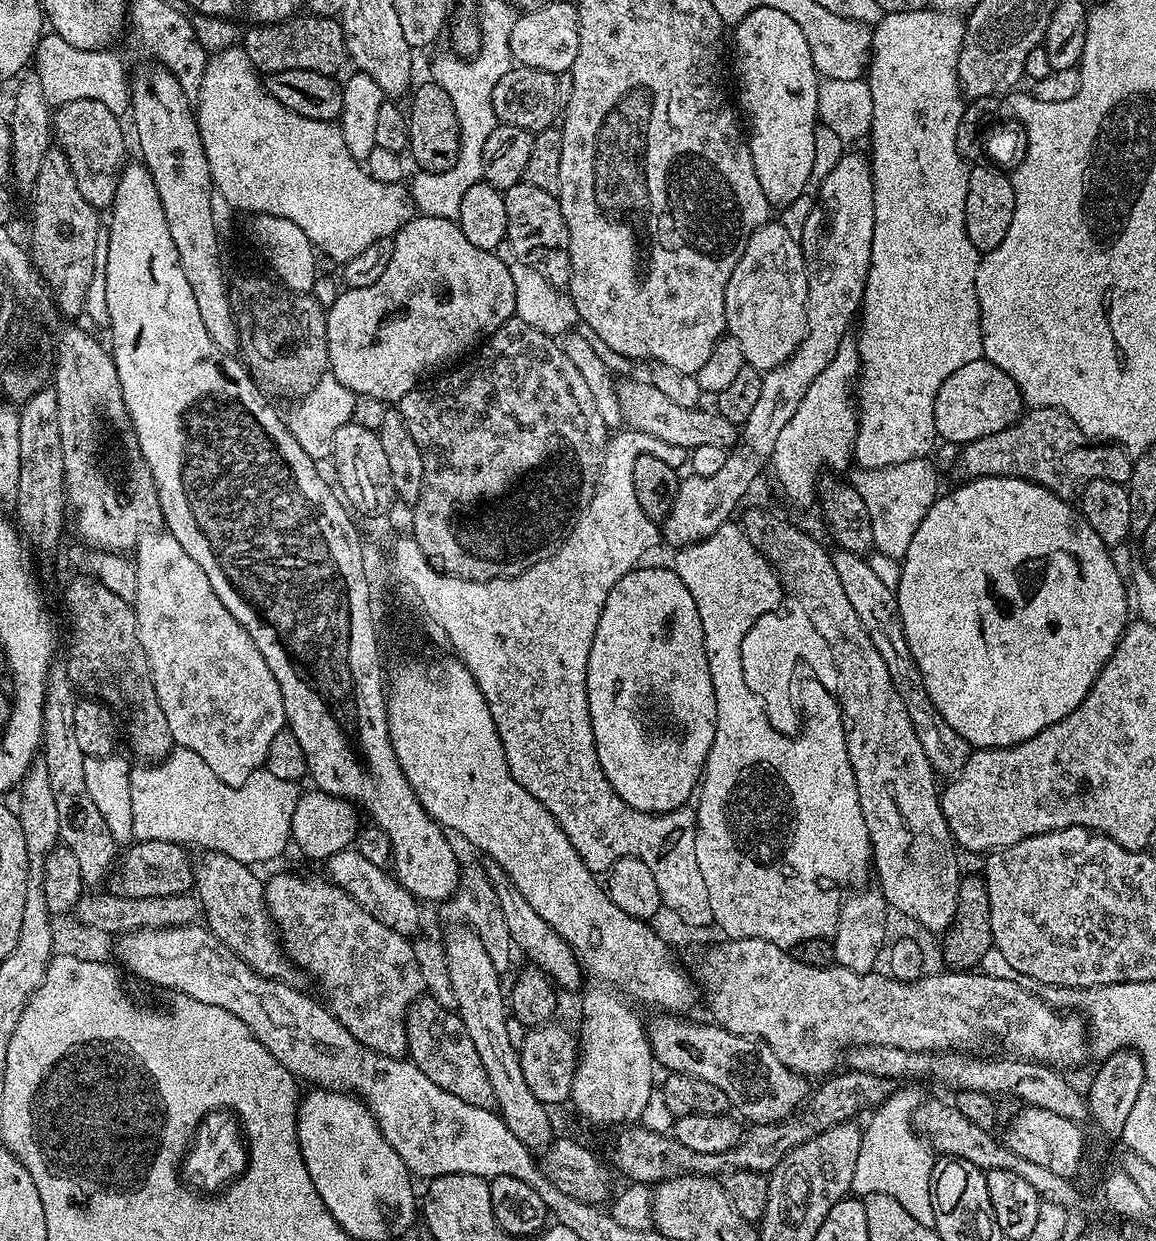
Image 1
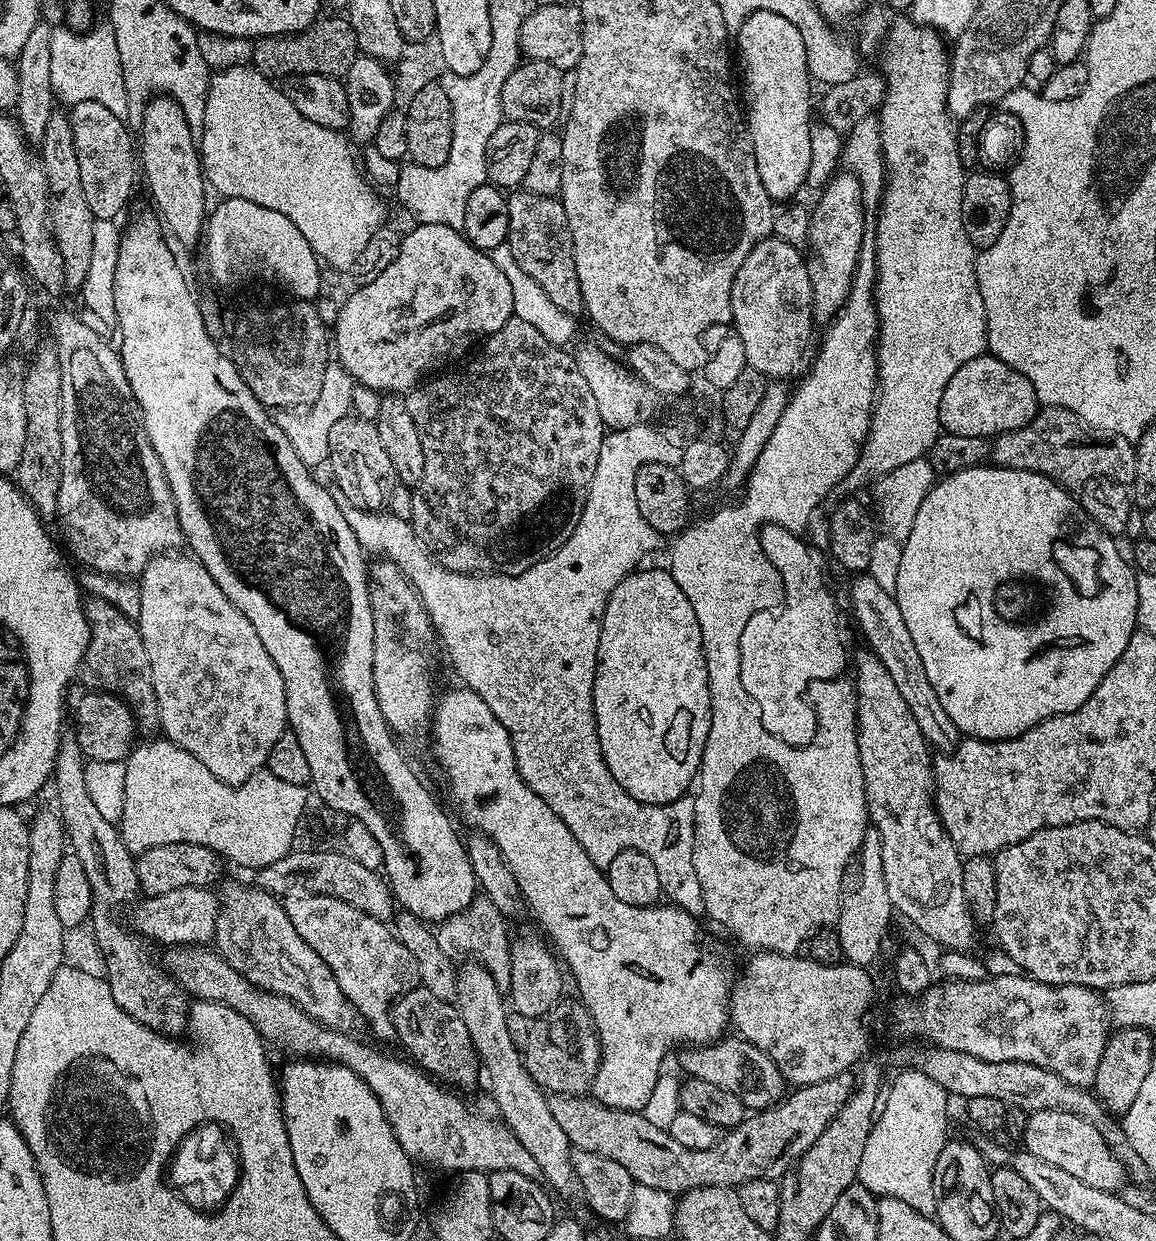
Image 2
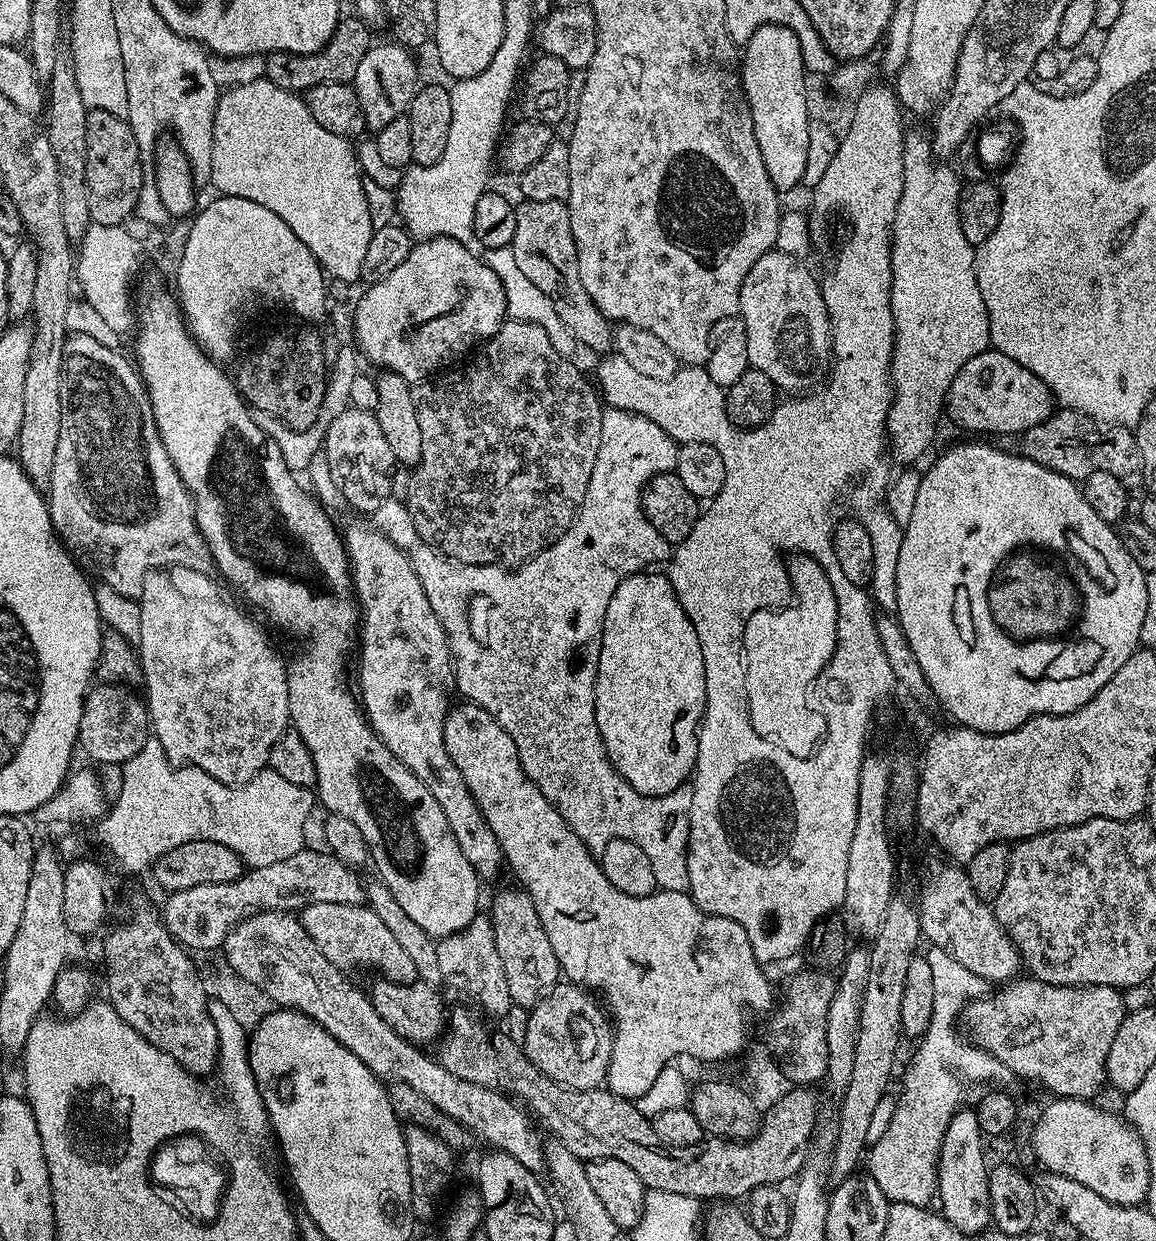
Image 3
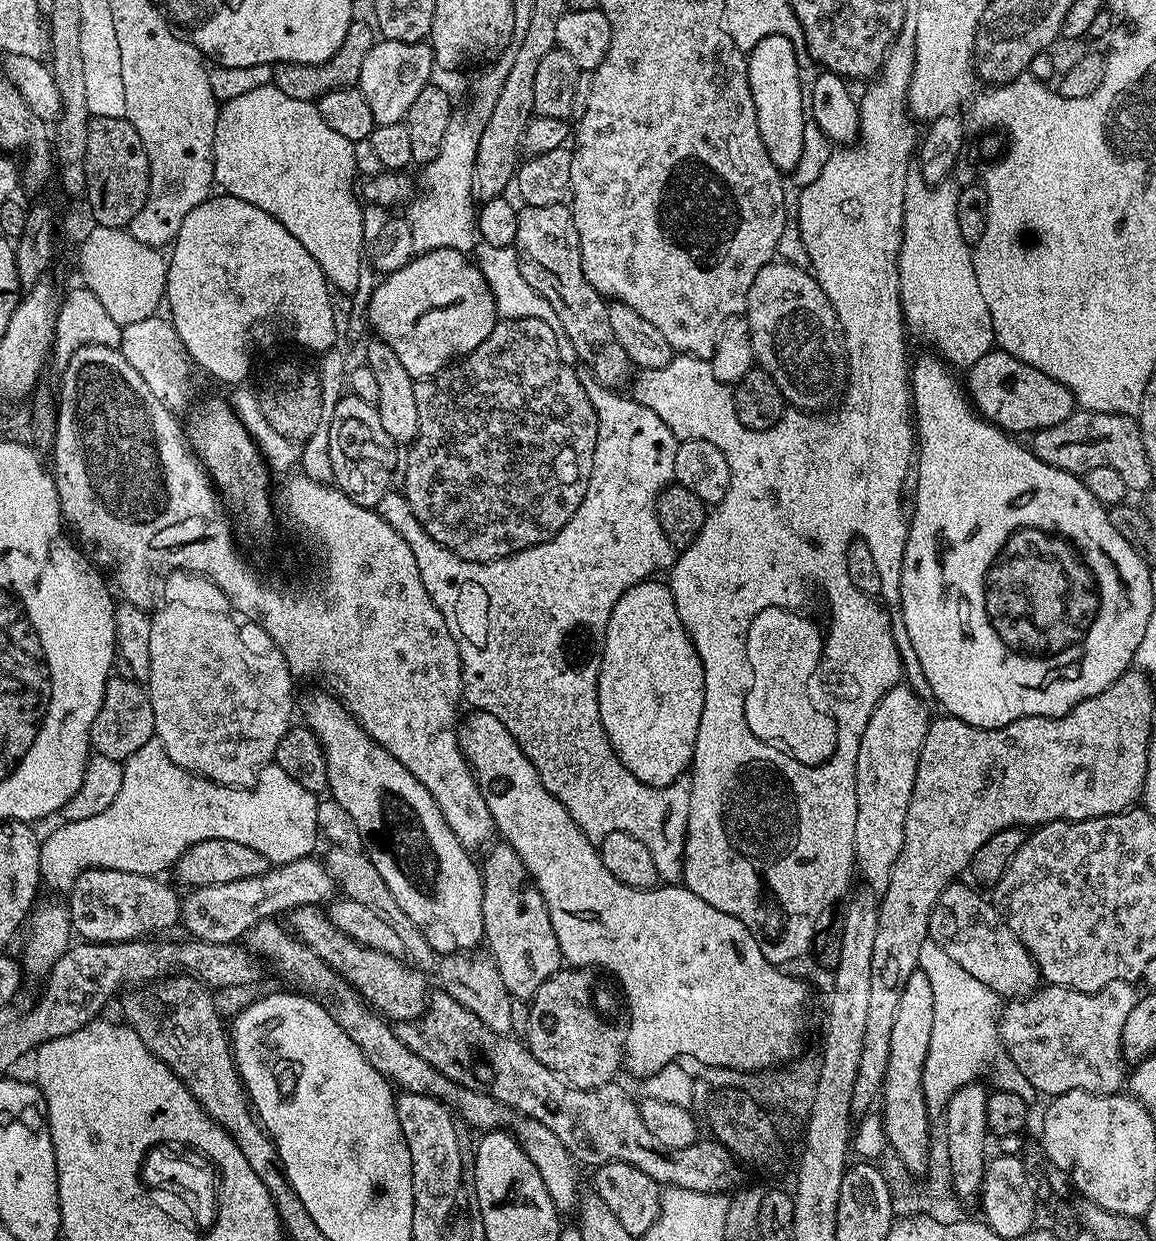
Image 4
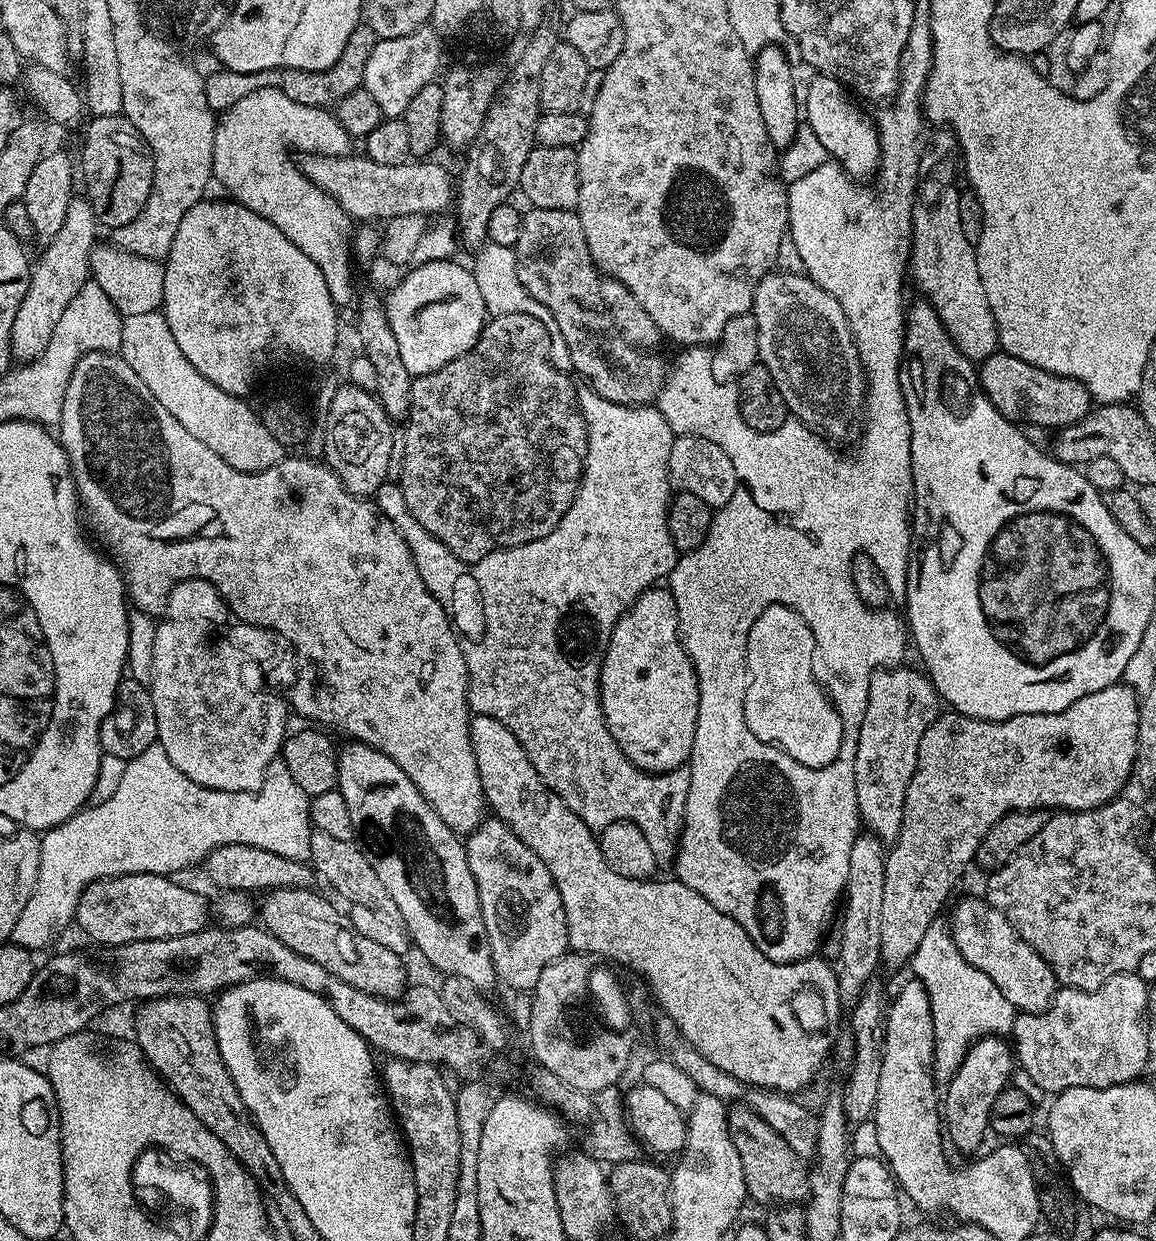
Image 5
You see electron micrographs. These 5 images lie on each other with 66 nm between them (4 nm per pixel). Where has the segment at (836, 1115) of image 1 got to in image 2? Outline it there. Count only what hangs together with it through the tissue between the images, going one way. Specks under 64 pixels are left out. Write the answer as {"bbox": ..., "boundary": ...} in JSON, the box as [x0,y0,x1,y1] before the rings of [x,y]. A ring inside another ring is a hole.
{"bbox":[548,1071,853,1194],"boundary":[[[851,1071],[826,1078],[826,1082],[797,1087],[771,1108],[745,1115],[743,1122],[725,1131],[710,1150],[686,1150],[686,1146],[674,1142],[667,1130],[648,1122],[643,1112],[607,1108],[584,1094],[549,1095],[548,1105],[550,1114],[554,1114],[558,1126],[562,1126],[573,1149],[602,1154],[602,1158],[614,1158],[614,1162],[630,1170],[637,1184],[671,1194],[683,1194],[706,1186],[736,1190],[751,1180],[783,1180],[795,1168],[802,1154],[822,1138],[822,1130],[826,1130],[838,1110],[846,1106],[853,1087]]]}

